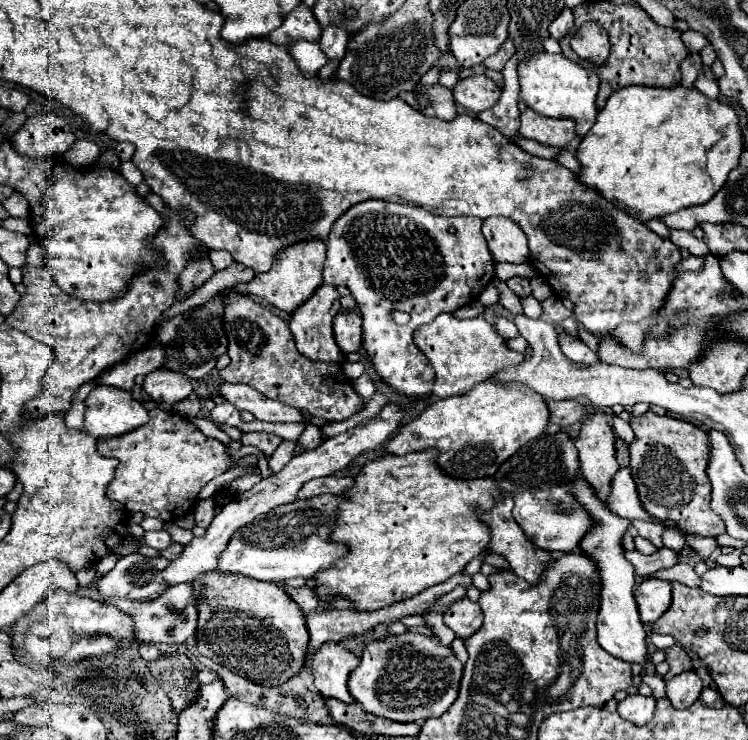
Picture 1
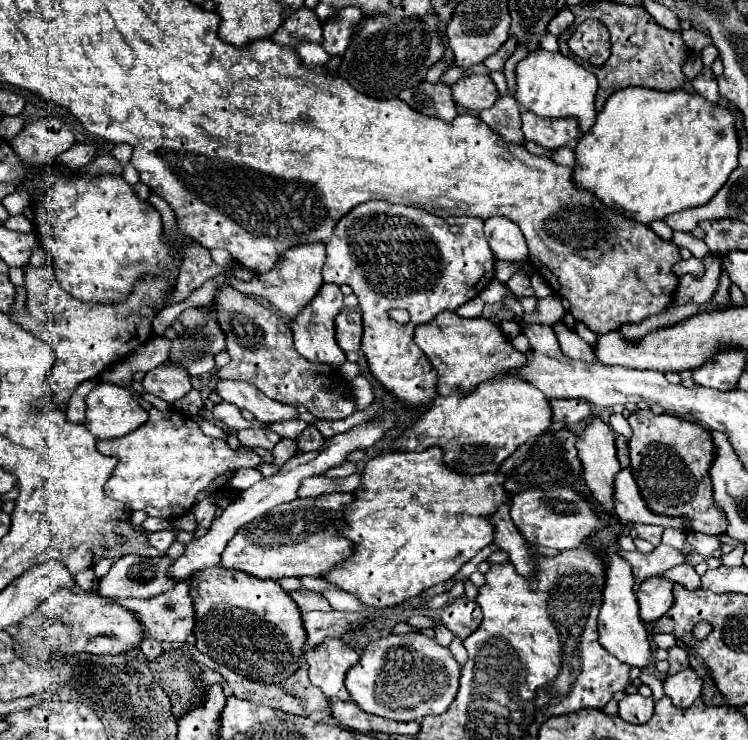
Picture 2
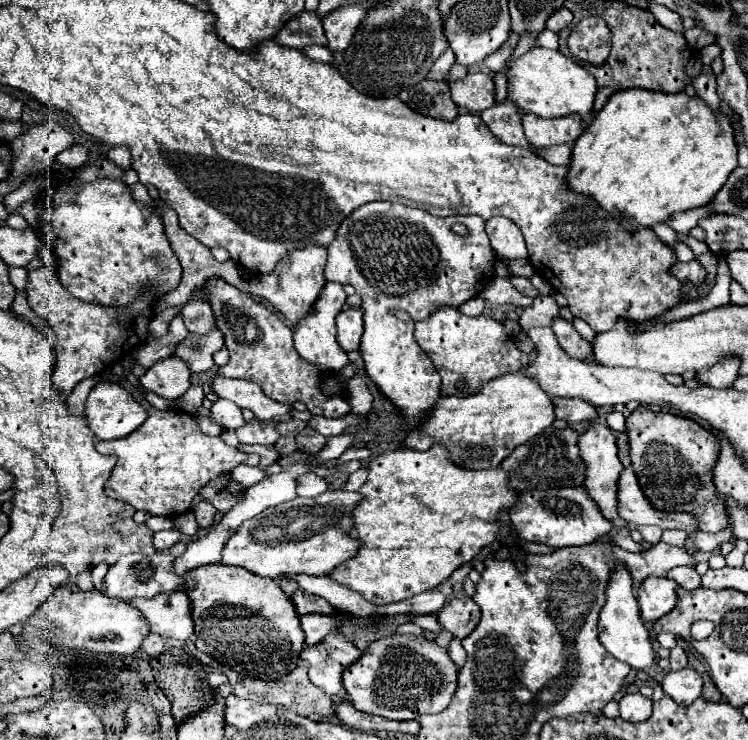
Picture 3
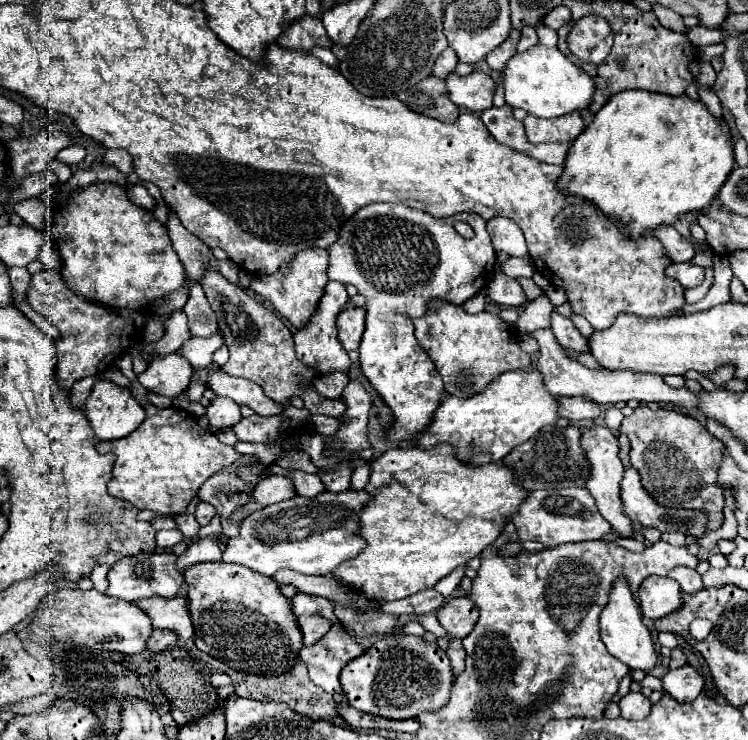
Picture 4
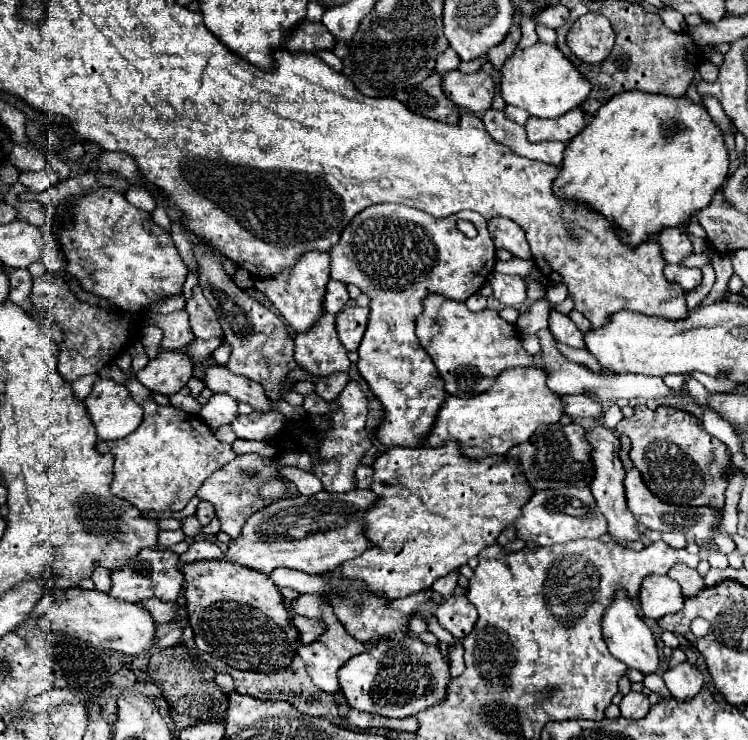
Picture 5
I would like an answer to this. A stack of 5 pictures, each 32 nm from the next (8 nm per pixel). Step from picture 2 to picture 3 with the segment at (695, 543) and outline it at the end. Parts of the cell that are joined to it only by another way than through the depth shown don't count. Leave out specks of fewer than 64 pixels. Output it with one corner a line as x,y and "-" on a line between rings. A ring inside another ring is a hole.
730,524
718,532
718,534
706,534
706,532
694,532
688,534
690,544
698,550
698,552
712,552
716,550
724,540
732,540
732,532
730,532

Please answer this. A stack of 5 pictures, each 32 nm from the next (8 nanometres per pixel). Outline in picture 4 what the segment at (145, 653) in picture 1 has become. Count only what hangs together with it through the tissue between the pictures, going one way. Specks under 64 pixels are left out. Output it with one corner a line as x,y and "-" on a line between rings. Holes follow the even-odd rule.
154,630
154,632
152,632
152,636
146,640
146,644
148,644
148,646
146,646
146,650
150,650
150,652
162,652
170,640
176,640
176,636
174,636
172,632

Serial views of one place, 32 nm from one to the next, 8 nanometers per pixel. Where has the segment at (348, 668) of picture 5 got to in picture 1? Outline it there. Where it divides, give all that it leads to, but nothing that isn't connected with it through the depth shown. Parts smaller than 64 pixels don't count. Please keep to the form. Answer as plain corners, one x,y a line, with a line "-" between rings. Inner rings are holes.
406,632
370,642
362,652
356,672
348,680
348,690
370,714
394,722
424,724
428,718
442,716
456,700
462,670
464,666
452,648
440,644
436,636

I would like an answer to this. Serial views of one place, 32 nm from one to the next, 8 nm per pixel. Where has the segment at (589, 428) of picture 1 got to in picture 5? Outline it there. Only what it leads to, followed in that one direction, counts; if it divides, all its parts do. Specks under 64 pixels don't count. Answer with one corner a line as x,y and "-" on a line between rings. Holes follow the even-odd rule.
596,426
594,430
586,432
586,442
590,446
590,460
594,464
594,478
590,480
590,492
596,498
596,504
600,508
600,512
604,514
604,518
608,520
608,532
614,536
614,540
640,540
644,544
648,544
648,538
644,538
636,526
636,520
632,520
632,516
628,516
628,508
624,508
624,466
618,458
618,450
620,450
620,442
618,436
614,434
614,430
606,428
606,426

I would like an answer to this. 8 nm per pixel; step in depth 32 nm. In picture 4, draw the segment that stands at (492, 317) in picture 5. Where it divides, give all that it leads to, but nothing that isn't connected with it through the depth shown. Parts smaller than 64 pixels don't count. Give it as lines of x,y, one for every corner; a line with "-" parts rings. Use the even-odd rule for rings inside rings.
432,302
428,316
422,316
418,320
414,320
416,326
416,340
418,344
426,350
426,354
432,358
436,370
440,372
442,380
444,380
444,390
452,396
458,398
468,398
474,396
476,392
482,392
494,378
498,378
500,374
508,372
508,370
520,370
520,368
528,368
532,364
530,354
522,352
518,346
518,338
514,340
514,334
508,330
508,324
488,312
480,312
480,314
466,314
462,310
462,306
452,306
452,304
444,304
444,302

